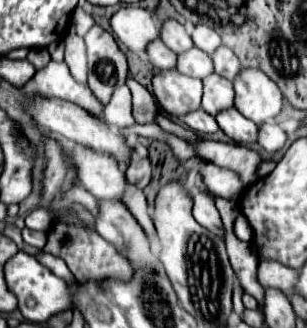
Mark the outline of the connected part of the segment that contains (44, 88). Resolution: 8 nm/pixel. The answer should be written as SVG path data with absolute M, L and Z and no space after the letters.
M49 62L45 68L37 70L35 76L21 90L26 93L27 98L33 97L32 92L35 92L37 96L63 98L67 102L73 102L73 104L85 108L93 116L101 118L101 110L103 110L101 102L93 96L93 92L87 86L75 82L67 64Z

